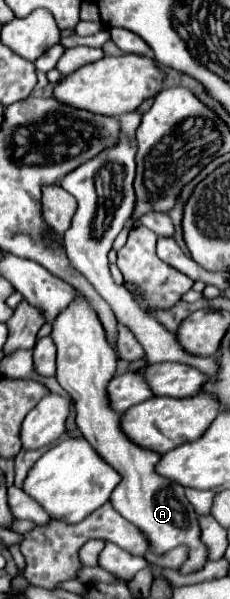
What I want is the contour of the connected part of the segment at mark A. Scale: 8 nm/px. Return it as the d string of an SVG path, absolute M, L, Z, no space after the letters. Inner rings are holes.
M78 295L76 301L72 301L70 307L58 315L58 319L52 325L50 337L58 349L56 379L62 385L62 389L68 391L76 401L76 429L92 443L96 453L122 475L120 485L112 491L110 503L124 519L134 523L146 535L146 539L150 541L150 549L154 553L162 555L178 545L186 545L190 549L190 557L182 565L180 573L192 573L202 569L208 551L200 541L198 515L186 499L184 487L176 485L176 481L160 477L154 471L156 461L160 461L162 457L160 453L140 449L140 445L132 445L132 441L128 441L128 437L120 433L122 413L116 413L108 405L106 391L108 381L116 373L118 357L116 351L110 349L104 327L96 319L94 309L82 295Z

